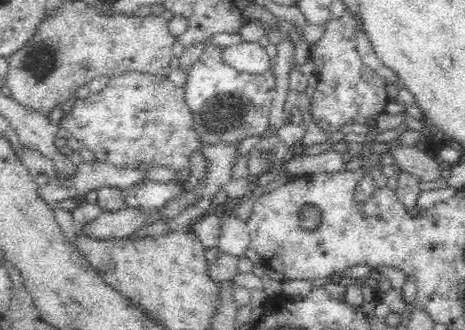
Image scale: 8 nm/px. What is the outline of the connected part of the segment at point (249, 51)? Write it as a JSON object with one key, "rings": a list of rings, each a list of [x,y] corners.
{"rings":[[[239,43],[233,47],[221,47],[219,57],[225,65],[235,71],[247,71],[259,75],[261,71],[271,69],[271,57],[265,53],[265,47],[259,43]]]}

